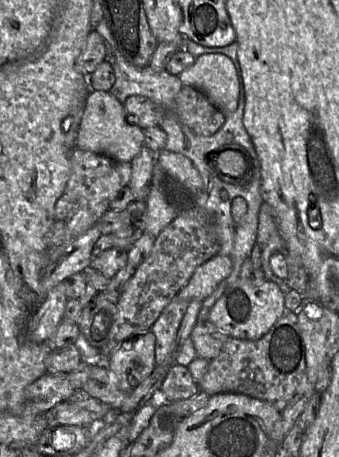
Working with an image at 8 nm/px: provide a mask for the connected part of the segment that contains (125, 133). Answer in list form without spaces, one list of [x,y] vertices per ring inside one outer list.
[[[91,90],[81,119],[76,148],[131,163],[144,144],[144,130],[126,121],[124,105],[110,92]]]

